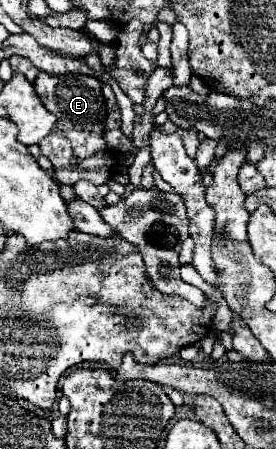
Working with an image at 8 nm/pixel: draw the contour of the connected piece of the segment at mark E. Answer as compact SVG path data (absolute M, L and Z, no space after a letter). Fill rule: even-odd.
M44 72L38 74L34 80L36 94L44 102L44 106L58 116L52 132L38 142L42 156L46 156L52 166L54 166L54 178L60 184L70 184L74 186L78 180L90 180L92 184L100 186L106 184L112 178L110 168L100 168L100 170L70 170L70 158L88 158L96 152L106 152L108 146L104 142L104 114L106 114L106 102L102 96L100 82L92 76L84 74L62 74L62 76L48 76Z

